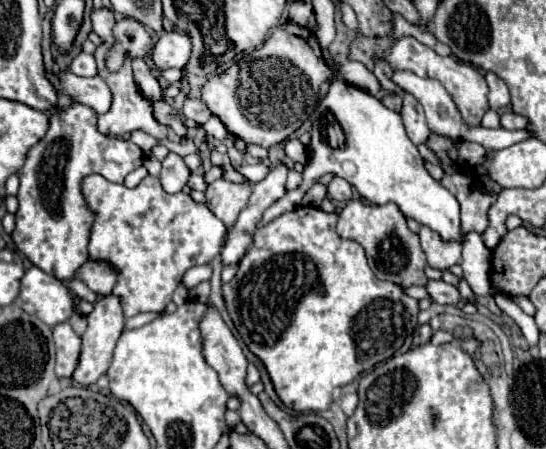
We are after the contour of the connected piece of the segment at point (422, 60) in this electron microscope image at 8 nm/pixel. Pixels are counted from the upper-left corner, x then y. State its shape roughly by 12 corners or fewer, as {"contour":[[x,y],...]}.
{"contour":[[413,36],[383,58],[393,70],[439,80],[467,126],[479,126],[489,86],[473,66]]}

